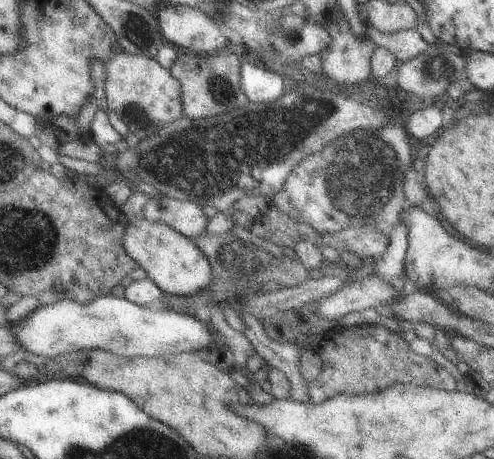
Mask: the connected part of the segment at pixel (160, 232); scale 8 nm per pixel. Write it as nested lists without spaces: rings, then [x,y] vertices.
[[[142,215],[126,220],[121,243],[138,267],[143,268],[150,280],[164,293],[193,295],[200,289],[210,288],[210,282],[216,282],[212,278],[213,269],[206,255],[191,239],[162,221],[149,221]]]

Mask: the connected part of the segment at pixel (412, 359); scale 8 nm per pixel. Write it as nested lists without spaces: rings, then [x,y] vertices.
[[[340,324],[335,329],[322,334],[323,338],[318,342],[317,351],[322,359],[320,374],[307,381],[309,400],[313,403],[321,403],[337,394],[363,395],[376,392],[394,383],[410,383],[421,387],[453,391],[458,389],[456,380],[440,367],[431,357],[425,357],[414,352],[403,335],[390,331],[382,325],[360,325],[346,328]]]

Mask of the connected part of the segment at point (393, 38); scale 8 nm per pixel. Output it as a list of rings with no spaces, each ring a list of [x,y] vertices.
[[[368,27],[364,28],[364,35],[368,35],[378,47],[388,48],[397,60],[404,63],[420,56],[430,46],[422,39],[417,29],[386,33],[374,27]]]

